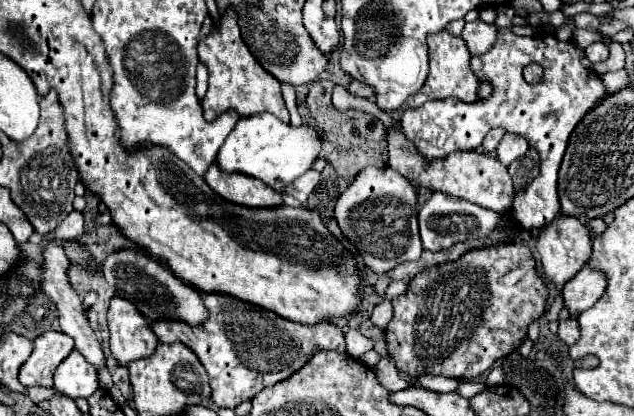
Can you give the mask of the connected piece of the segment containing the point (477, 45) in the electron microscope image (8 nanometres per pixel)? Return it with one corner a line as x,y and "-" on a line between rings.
475,19
471,23
465,23
461,37
465,39
471,55
481,55
481,53
489,51
489,47
493,47
495,37
497,37
497,27
485,23
481,19

